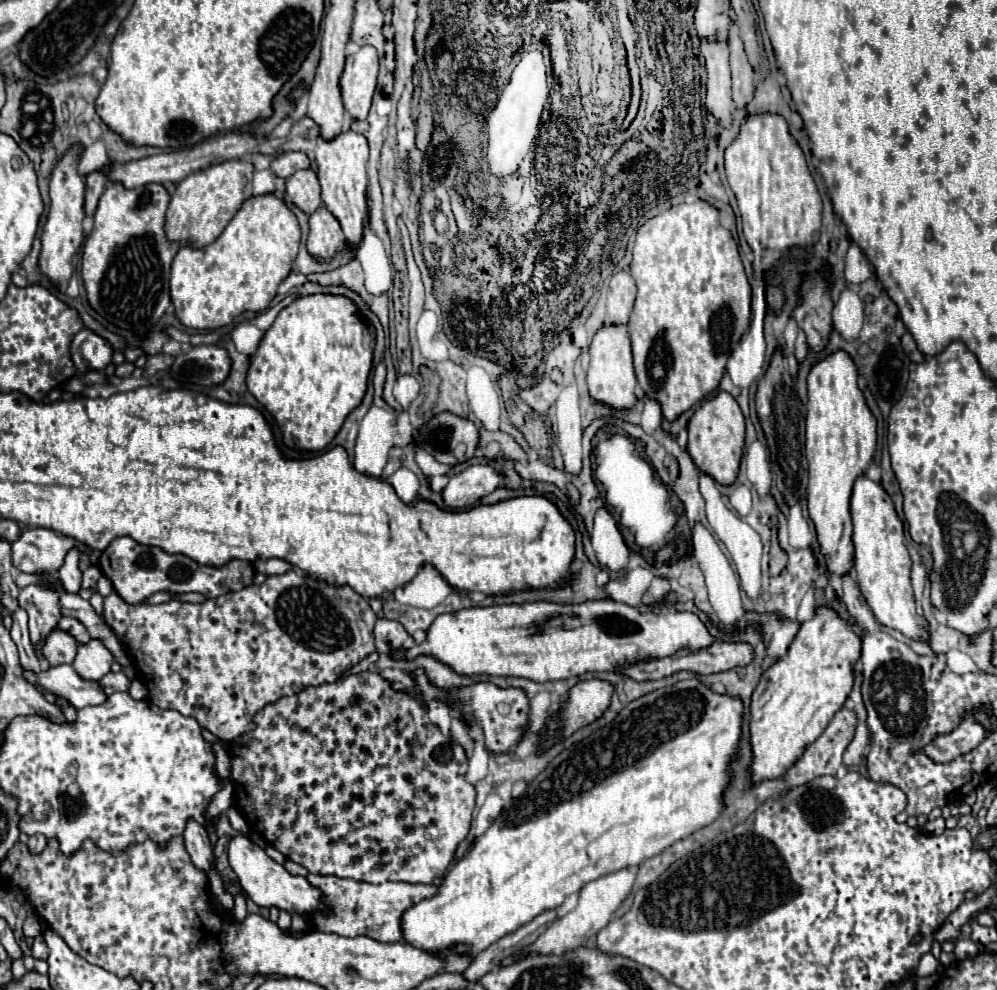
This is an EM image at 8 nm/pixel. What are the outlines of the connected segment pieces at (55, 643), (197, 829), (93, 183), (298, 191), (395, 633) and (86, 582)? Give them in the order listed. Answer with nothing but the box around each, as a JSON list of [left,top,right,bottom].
[[45,629,77,667],[183,819,213,871],[85,171,107,217],[287,169,323,215],[373,619,409,653],[83,566,101,589]]

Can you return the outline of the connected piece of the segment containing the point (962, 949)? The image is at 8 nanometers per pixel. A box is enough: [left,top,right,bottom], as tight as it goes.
[955,939,979,959]

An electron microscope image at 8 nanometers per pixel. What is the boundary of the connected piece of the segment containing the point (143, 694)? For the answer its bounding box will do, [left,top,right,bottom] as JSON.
[128,680,149,700]

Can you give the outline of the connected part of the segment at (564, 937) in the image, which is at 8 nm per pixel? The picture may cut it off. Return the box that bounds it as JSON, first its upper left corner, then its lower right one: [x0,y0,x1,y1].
[529,869,635,955]

